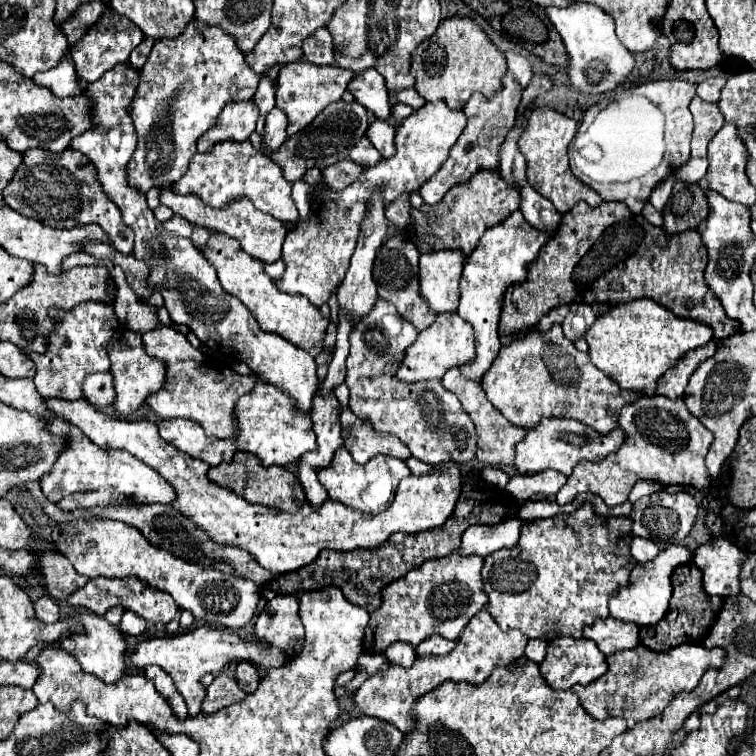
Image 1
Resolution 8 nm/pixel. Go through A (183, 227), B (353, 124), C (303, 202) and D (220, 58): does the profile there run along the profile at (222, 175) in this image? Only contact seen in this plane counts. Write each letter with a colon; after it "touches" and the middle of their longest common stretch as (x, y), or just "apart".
A: apart
B: touches (281, 169)
C: touches (294, 201)
D: touches (185, 172)

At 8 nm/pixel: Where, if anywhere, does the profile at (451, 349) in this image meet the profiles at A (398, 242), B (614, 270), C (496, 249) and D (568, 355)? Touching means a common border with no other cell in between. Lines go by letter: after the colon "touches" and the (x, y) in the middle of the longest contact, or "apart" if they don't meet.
A: touches (430, 325)
B: apart
C: touches (473, 335)
D: apart

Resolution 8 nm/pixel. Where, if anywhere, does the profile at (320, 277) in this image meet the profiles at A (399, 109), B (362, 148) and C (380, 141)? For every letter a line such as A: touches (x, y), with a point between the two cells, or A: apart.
A: touches (404, 117)
B: touches (373, 165)
C: touches (394, 145)

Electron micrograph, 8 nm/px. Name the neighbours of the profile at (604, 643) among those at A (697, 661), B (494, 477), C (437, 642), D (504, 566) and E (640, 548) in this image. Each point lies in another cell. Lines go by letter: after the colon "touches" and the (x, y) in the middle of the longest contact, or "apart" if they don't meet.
A: touches (623, 649)
B: apart
C: apart
D: touches (592, 623)
E: apart

